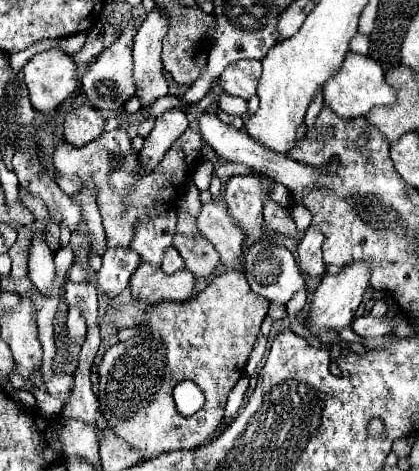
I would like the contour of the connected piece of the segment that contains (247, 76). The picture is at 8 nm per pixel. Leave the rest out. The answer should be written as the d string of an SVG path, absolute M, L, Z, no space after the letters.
M238 61L228 65L228 69L220 75L218 83L226 93L250 99L252 95L256 95L260 73L262 73L260 61Z

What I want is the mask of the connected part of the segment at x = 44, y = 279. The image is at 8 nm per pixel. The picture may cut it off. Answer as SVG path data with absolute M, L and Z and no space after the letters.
M34 233L30 241L30 259L28 259L28 279L34 283L34 287L50 295L54 285L54 253L46 245L44 233Z

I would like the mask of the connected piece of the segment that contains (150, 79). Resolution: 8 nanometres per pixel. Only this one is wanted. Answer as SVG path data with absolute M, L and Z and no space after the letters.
M154 7L134 37L134 81L142 105L150 105L158 97L168 95L168 83L160 59L162 37L166 35L168 25L170 17L166 11Z

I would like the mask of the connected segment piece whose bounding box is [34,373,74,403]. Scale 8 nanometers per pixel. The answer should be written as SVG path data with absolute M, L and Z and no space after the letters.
M54 373L54 375L50 375L48 379L46 377L42 377L42 375L38 375L36 379L34 379L34 383L40 387L44 387L48 393L52 393L52 395L58 395L64 403L68 403L68 399L70 399L70 393L72 393L72 389L74 389L74 379L70 377L70 375L64 375L64 373Z

